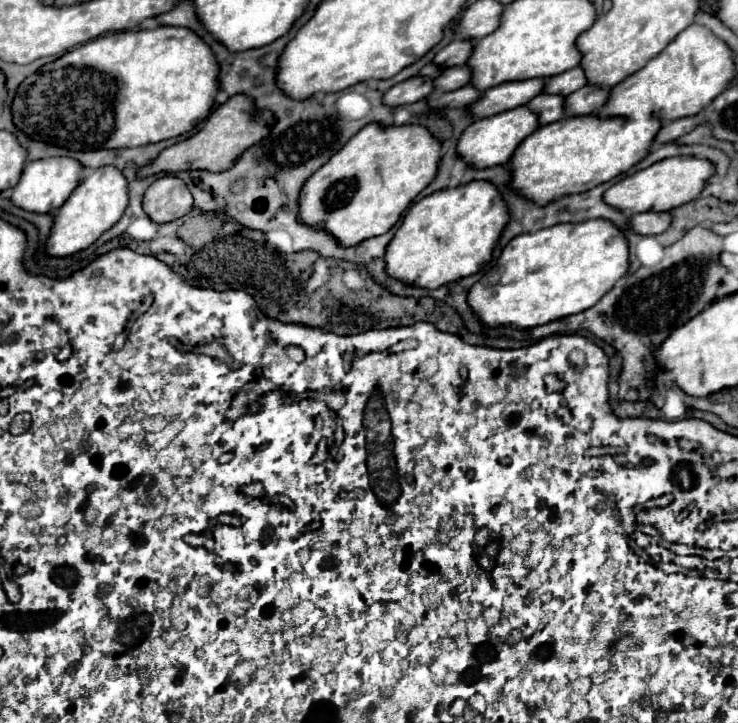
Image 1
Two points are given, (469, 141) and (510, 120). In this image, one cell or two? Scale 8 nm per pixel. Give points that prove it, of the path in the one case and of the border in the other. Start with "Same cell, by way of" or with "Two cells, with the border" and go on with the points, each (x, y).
Same cell, by way of (491, 133)

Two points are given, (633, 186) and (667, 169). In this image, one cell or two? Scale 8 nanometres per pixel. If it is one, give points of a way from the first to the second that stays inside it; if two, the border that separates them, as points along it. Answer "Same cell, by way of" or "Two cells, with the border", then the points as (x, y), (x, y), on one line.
Same cell, by way of (647, 183)

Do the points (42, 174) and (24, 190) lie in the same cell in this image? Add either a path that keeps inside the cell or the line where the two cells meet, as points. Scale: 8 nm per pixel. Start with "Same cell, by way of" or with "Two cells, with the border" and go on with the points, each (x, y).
Same cell, by way of (33, 181)

